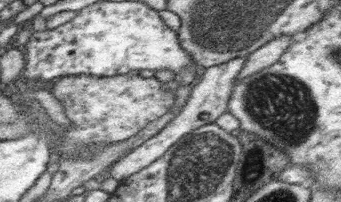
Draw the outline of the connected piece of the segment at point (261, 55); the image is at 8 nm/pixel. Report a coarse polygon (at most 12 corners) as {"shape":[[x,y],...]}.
{"shape":[[290,35],[266,42],[246,57],[242,78],[277,63],[293,42]]}

